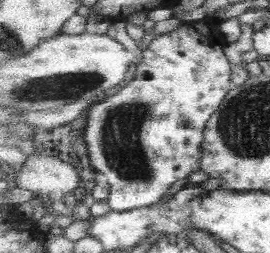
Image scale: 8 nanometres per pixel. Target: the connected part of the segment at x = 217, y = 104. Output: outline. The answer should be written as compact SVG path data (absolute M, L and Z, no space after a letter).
M210 17L199 22L182 23L174 31L164 35L156 36L155 40L144 51L143 61L148 61L148 67L152 67L152 71L148 71L148 77L139 77L137 75L133 81L125 86L120 92L113 96L102 98L101 101L94 104L88 111L87 124L85 125L85 141L89 149L89 158L97 173L106 178L111 183L111 196L109 197L109 205L112 211L132 211L141 207L150 207L159 204L164 195L174 187L174 183L191 177L193 173L201 170L202 154L204 154L204 137L207 127L210 124L213 115L227 101L227 95L230 94L237 86L233 81L233 65L230 59L224 53L224 46L228 43L224 40L221 32L221 21L218 18Z

